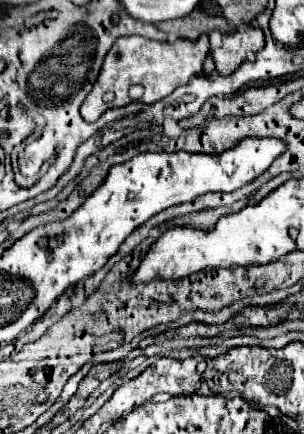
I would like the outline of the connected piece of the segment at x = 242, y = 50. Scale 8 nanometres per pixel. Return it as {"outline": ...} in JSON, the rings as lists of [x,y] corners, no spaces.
{"outline":[[[247,26],[243,30],[225,34],[223,46],[215,48],[211,56],[215,60],[217,72],[221,76],[229,76],[233,74],[233,70],[237,70],[245,62],[249,52],[259,52],[263,46],[265,46],[265,38],[263,38],[261,28]]]}

